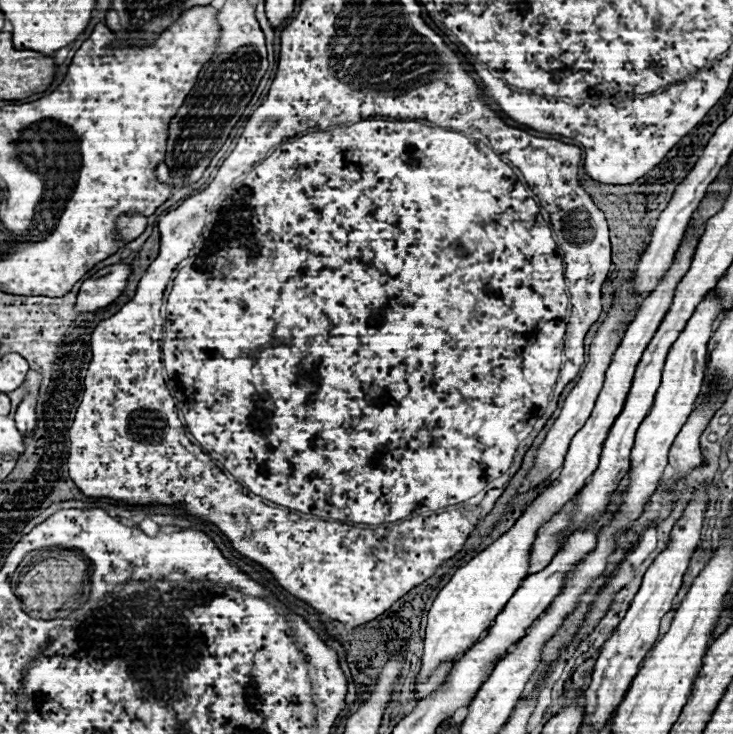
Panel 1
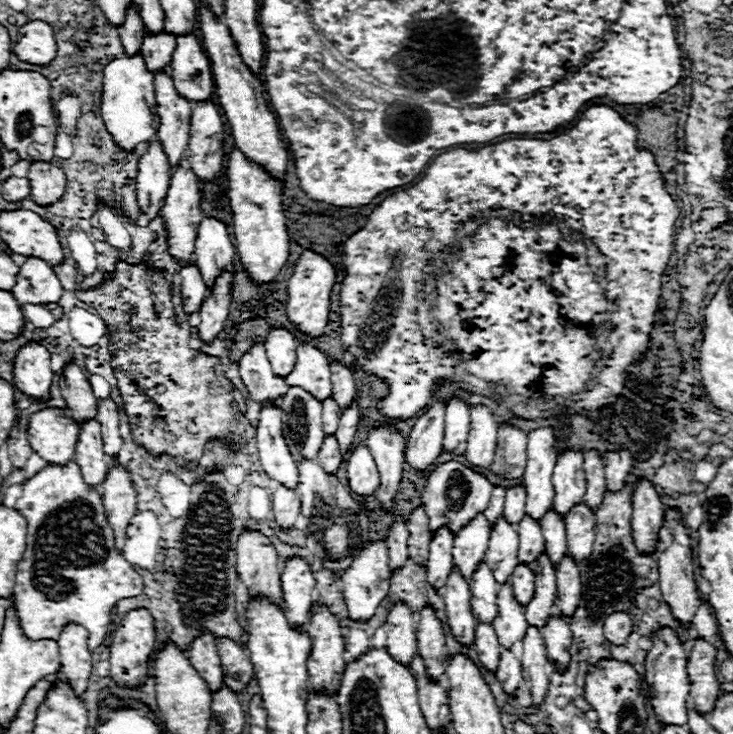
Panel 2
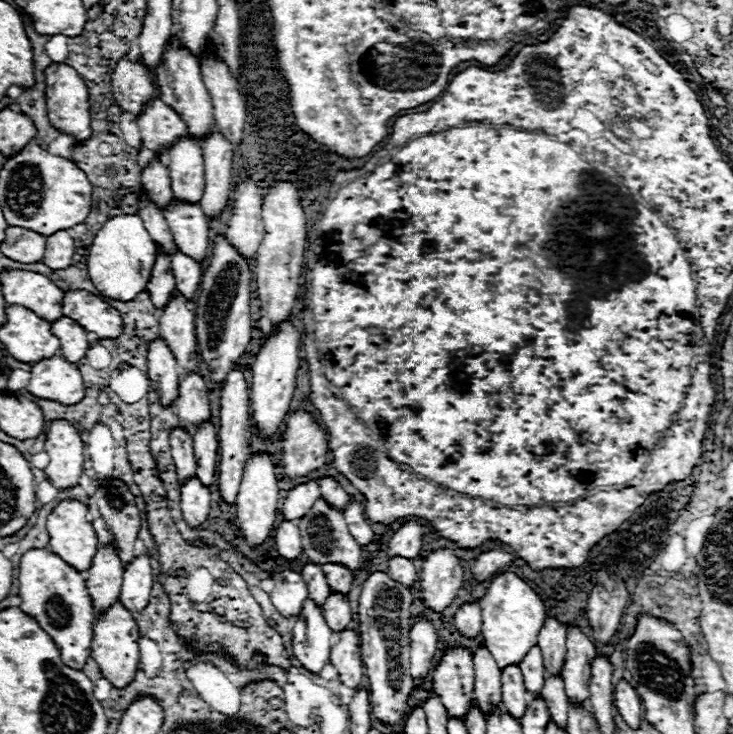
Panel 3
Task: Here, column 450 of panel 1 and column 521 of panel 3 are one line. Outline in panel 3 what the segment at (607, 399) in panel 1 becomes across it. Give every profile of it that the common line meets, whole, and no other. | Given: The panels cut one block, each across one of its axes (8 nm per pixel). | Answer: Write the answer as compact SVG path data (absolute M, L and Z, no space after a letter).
M510 570L496 574L480 600L480 606L484 644L500 668L512 662L520 662L524 654L528 654L528 650L538 644L538 632L546 618L546 606L542 598L518 574Z

